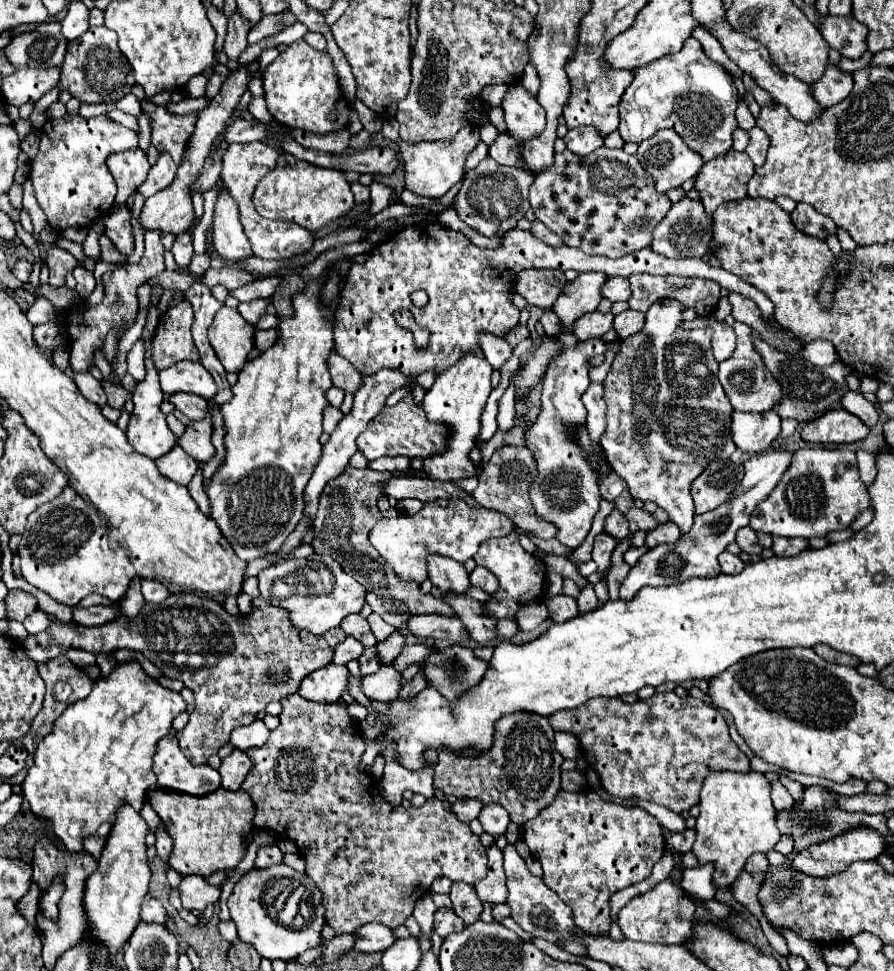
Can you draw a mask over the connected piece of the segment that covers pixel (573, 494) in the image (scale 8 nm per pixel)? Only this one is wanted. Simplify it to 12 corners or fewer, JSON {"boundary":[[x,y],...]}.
{"boundary":[[578,342],[550,362],[542,410],[524,436],[538,472],[534,512],[576,550],[600,504],[578,430],[588,358]]}

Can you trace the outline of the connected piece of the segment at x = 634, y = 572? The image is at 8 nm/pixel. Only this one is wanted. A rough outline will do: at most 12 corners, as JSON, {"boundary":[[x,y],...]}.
{"boundary":[[792,452],[744,462],[730,498],[648,550],[620,598],[720,574],[718,554],[780,482]]}

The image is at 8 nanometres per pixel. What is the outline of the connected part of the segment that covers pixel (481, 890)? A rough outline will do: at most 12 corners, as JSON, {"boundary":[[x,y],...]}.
{"boundary":[[496,844],[488,850],[488,874],[474,884],[482,902],[506,900],[502,852]]}

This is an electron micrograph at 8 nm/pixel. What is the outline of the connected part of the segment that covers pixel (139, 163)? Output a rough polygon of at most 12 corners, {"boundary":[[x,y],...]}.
{"boundary":[[140,148],[106,160],[116,180],[116,204],[146,180],[150,164]]}

